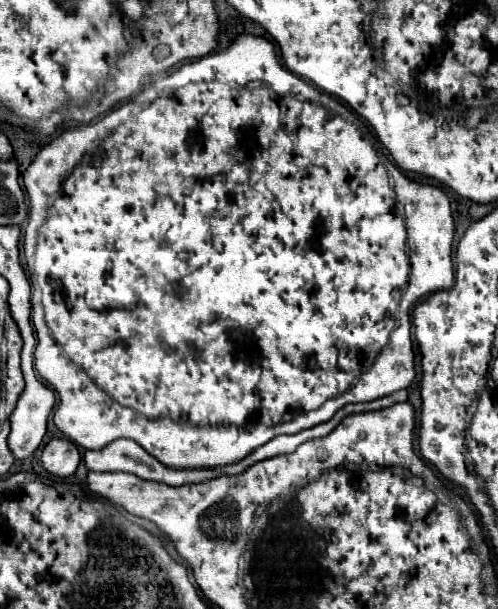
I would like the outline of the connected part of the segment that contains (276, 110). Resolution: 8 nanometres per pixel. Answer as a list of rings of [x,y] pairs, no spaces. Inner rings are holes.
[[[238,36],[226,50],[185,63],[170,78],[148,84],[134,100],[118,108],[118,112],[64,132],[44,146],[24,172],[30,204],[48,202],[32,256],[32,280],[40,288],[32,300],[32,324],[38,338],[34,352],[36,370],[58,392],[60,404],[54,410],[54,424],[74,444],[86,450],[100,450],[116,438],[130,438],[170,468],[214,468],[242,460],[278,434],[296,434],[308,428],[310,420],[302,420],[302,416],[320,406],[322,422],[326,422],[344,404],[388,396],[408,388],[414,380],[410,308],[434,288],[446,290],[454,284],[450,260],[454,220],[450,200],[440,188],[418,184],[396,168],[392,170],[392,188],[388,172],[380,164],[372,144],[358,126],[346,122],[350,110],[324,92],[322,104],[288,96],[300,94],[300,82],[298,76],[278,62],[272,42],[258,36]],[[250,82],[264,82],[264,86],[248,88]]]

